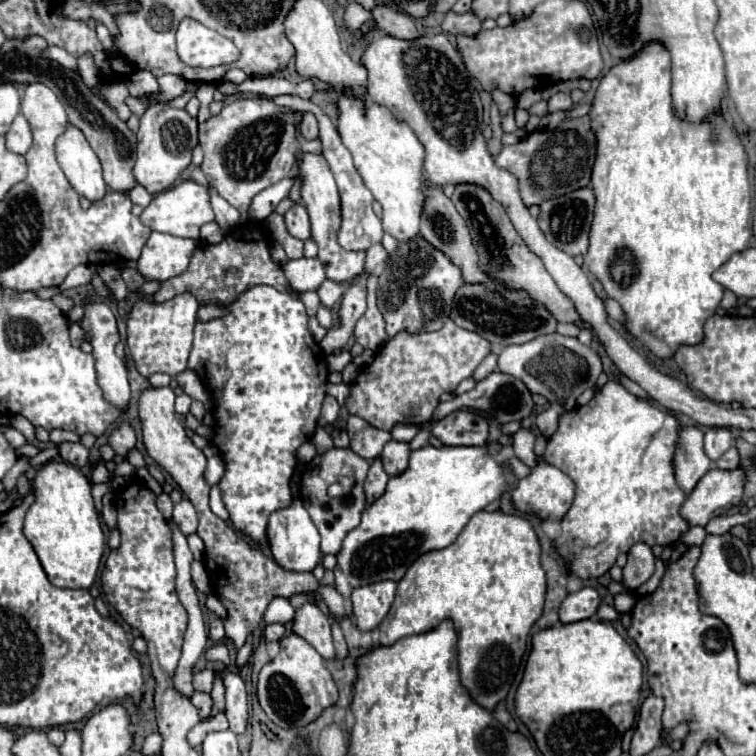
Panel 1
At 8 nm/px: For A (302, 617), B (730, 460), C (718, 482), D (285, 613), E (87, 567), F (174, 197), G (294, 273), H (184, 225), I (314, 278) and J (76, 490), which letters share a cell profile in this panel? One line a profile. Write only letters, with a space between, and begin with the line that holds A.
A
B
C
D
E J
F H
G I

